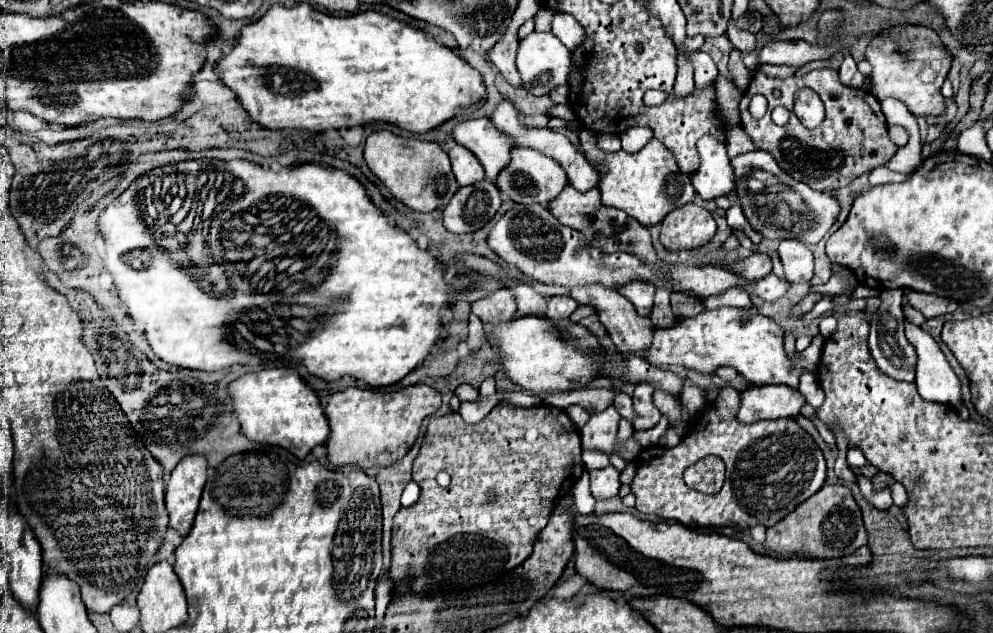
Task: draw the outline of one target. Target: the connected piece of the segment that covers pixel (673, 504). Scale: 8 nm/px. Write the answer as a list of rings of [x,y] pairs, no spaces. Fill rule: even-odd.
[[[724,386],[720,390],[715,406],[708,406],[700,418],[692,420],[688,434],[680,440],[674,448],[660,448],[650,446],[644,448],[638,456],[638,470],[630,484],[632,494],[636,496],[636,510],[644,514],[658,514],[664,520],[676,520],[684,526],[696,524],[700,528],[750,528],[756,524],[762,526],[774,526],[778,520],[782,520],[786,514],[790,514],[798,504],[808,500],[812,494],[816,494],[822,484],[826,482],[826,462],[822,456],[822,450],[816,446],[812,436],[802,430],[796,420],[792,418],[776,418],[776,420],[758,420],[754,424],[740,424],[736,422],[736,414],[740,406],[740,392],[732,386]],[[708,454],[720,456],[726,464],[726,482],[722,486],[720,494],[708,496],[702,492],[696,492],[684,484],[684,470],[698,460],[706,458]]]

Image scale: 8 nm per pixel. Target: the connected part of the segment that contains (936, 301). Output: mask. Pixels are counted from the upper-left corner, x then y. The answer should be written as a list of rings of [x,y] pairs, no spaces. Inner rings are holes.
[[[906,290],[910,304],[920,310],[926,318],[936,318],[940,314],[948,314],[956,310],[956,302],[942,298],[942,296],[932,296],[932,294],[924,294],[924,292],[916,292],[916,290]]]

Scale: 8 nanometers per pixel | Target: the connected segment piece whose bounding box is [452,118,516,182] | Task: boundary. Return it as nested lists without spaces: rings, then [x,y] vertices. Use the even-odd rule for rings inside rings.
[[[474,118],[456,124],[452,130],[452,140],[466,146],[480,160],[486,178],[492,182],[496,180],[500,166],[508,164],[508,148],[516,146],[512,138],[500,134],[488,118]]]

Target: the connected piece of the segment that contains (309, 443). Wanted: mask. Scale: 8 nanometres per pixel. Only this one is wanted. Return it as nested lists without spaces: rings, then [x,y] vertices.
[[[270,368],[244,374],[230,382],[228,394],[234,402],[242,434],[252,442],[282,446],[302,460],[314,446],[324,444],[328,438],[330,428],[318,396],[304,384],[298,372],[290,368]]]

